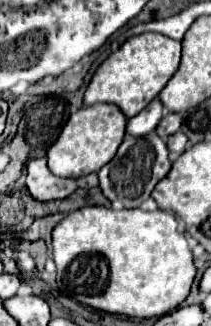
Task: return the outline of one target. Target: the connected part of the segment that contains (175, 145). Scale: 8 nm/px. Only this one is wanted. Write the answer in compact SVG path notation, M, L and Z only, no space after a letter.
M177 132L177 134L169 136L169 138L167 138L167 142L169 142L169 150L173 152L173 156L177 156L177 154L185 152L185 146L187 146L187 136L185 136L183 132Z

